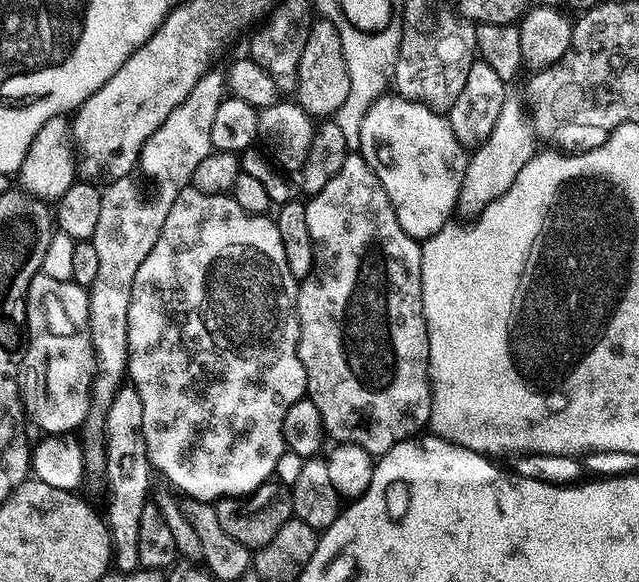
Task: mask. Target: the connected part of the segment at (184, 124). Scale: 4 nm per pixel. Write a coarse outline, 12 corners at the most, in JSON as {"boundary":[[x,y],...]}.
{"boundary":[[211,70],[102,188],[89,286],[94,382],[123,387],[128,302],[172,202],[211,152]]}

